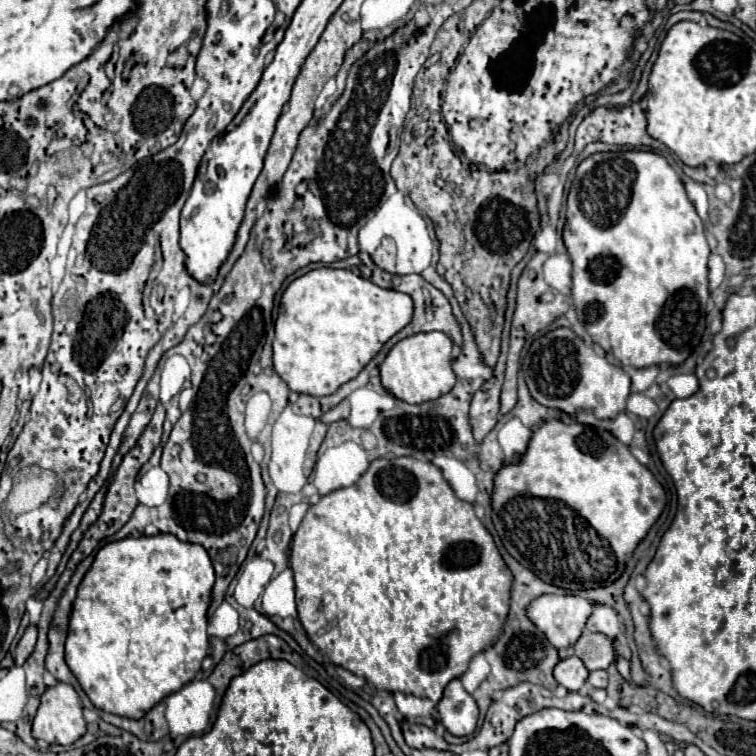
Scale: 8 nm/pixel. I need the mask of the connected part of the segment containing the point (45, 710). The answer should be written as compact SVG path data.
M62 682L46 688L44 694L40 696L40 706L32 720L32 736L36 740L46 740L48 744L58 742L62 746L70 746L80 736L84 736L84 732L86 732L86 722L82 718L82 704L78 700L76 690L70 684L62 684Z

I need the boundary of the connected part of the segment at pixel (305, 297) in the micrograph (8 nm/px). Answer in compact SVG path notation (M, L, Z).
M314 268L304 276L292 280L280 298L276 336L274 336L273 366L278 376L290 390L310 396L334 394L344 382L358 376L358 372L382 350L384 342L392 338L412 320L412 298L408 294L380 288L370 280L364 280L350 270L340 268Z

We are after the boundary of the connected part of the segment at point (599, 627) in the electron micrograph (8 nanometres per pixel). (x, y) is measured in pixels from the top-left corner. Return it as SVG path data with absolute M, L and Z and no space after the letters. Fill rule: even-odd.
M594 604L592 616L586 620L584 630L586 632L602 632L608 638L616 638L616 636L624 634L624 626L618 622L614 608L604 606L604 604Z

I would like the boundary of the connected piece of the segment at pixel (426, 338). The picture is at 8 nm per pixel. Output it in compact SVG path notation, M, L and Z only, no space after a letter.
M420 332L396 342L380 364L382 386L408 404L422 404L450 392L456 378L452 372L452 340L442 332Z

